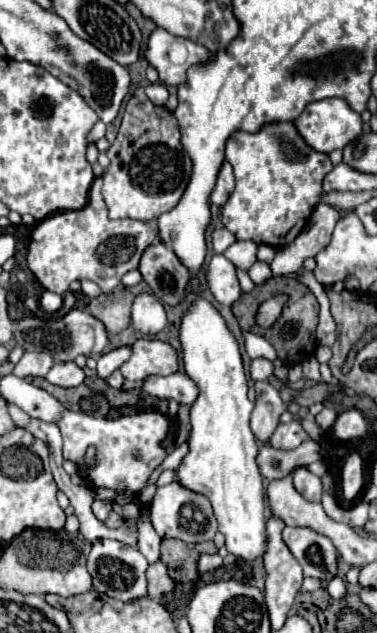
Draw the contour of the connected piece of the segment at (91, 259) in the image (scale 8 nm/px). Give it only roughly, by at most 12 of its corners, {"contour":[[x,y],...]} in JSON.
{"contour":[[88,203],[40,221],[28,267],[54,293],[90,279],[110,293],[156,231]]}

